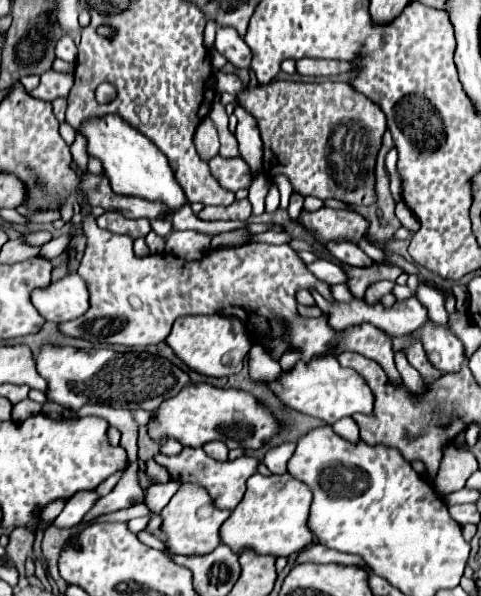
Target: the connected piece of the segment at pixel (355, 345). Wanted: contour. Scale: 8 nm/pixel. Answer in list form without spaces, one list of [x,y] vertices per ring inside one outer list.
[[[365,323],[361,327],[343,329],[339,335],[337,347],[341,347],[341,353],[355,351],[355,353],[361,353],[361,355],[377,361],[383,367],[383,371],[387,373],[391,383],[401,381],[401,375],[395,369],[395,361],[393,361],[391,337],[387,333],[381,333],[377,327]]]

